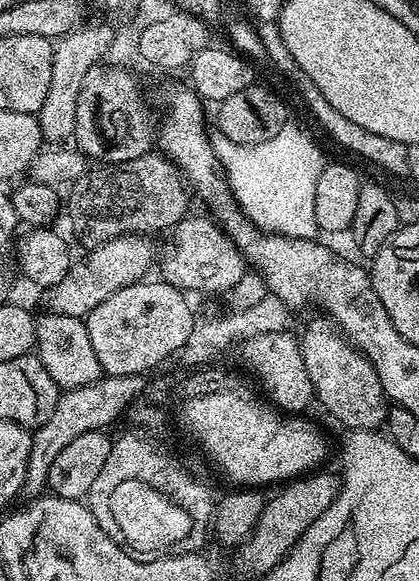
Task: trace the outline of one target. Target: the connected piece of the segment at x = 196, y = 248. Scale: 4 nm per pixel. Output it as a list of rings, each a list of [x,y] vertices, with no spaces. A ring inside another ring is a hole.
[[[191,214],[173,228],[174,248],[162,263],[161,278],[183,293],[190,291],[223,291],[229,293],[243,274],[248,264],[239,253],[229,235],[214,222],[213,218]]]

